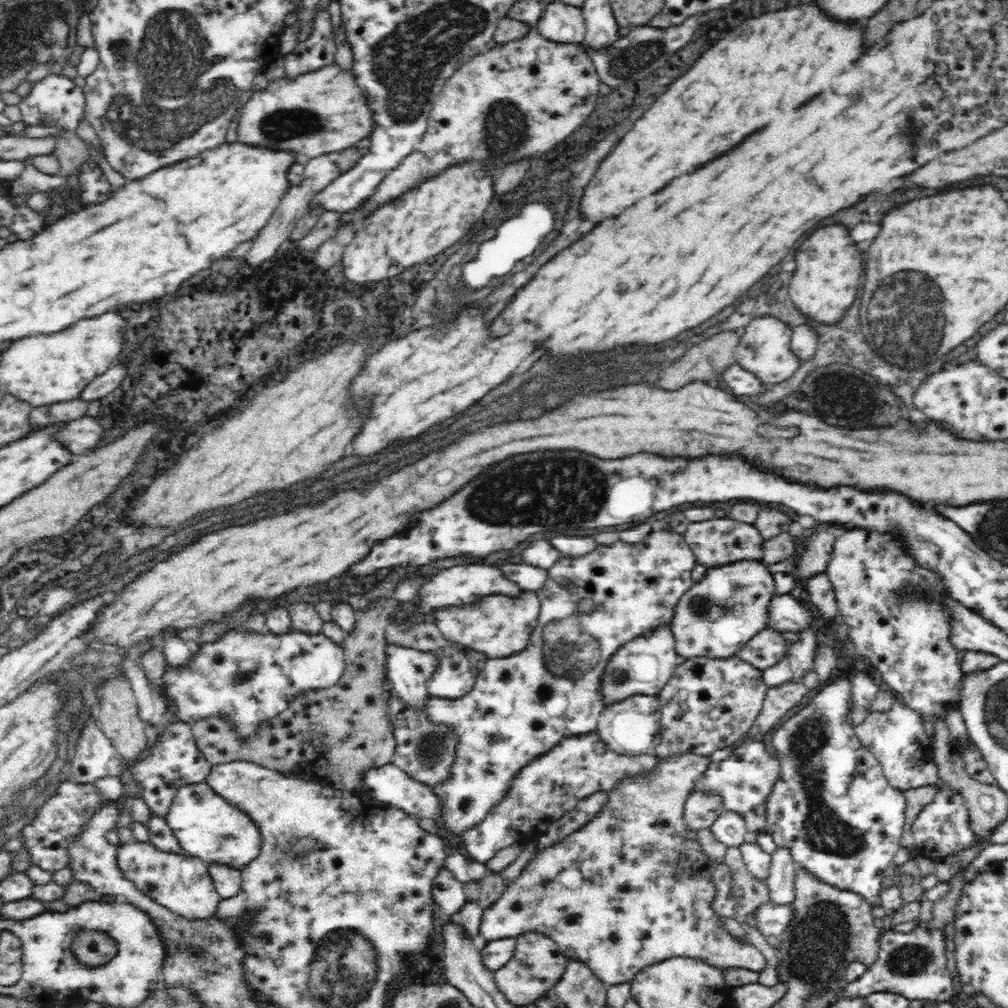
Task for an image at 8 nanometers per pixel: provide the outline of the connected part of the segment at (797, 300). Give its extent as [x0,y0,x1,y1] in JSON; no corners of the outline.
[790,226,862,326]

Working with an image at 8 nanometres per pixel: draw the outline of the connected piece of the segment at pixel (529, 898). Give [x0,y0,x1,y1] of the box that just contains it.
[480,754,767,984]

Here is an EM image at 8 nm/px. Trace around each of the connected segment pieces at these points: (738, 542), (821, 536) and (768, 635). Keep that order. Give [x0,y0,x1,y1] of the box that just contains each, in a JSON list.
[[685,518,764,568],[797,524,840,592],[737,626,794,671]]

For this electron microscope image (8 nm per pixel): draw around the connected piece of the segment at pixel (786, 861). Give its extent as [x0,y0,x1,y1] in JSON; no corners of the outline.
[767,846,796,904]

